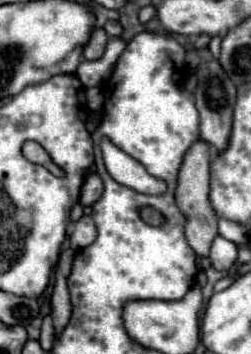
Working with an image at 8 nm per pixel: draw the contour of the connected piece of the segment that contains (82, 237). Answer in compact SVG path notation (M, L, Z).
M82 216L76 224L74 224L74 232L70 234L70 246L72 250L80 250L90 246L96 240L96 226L92 222L90 216Z

